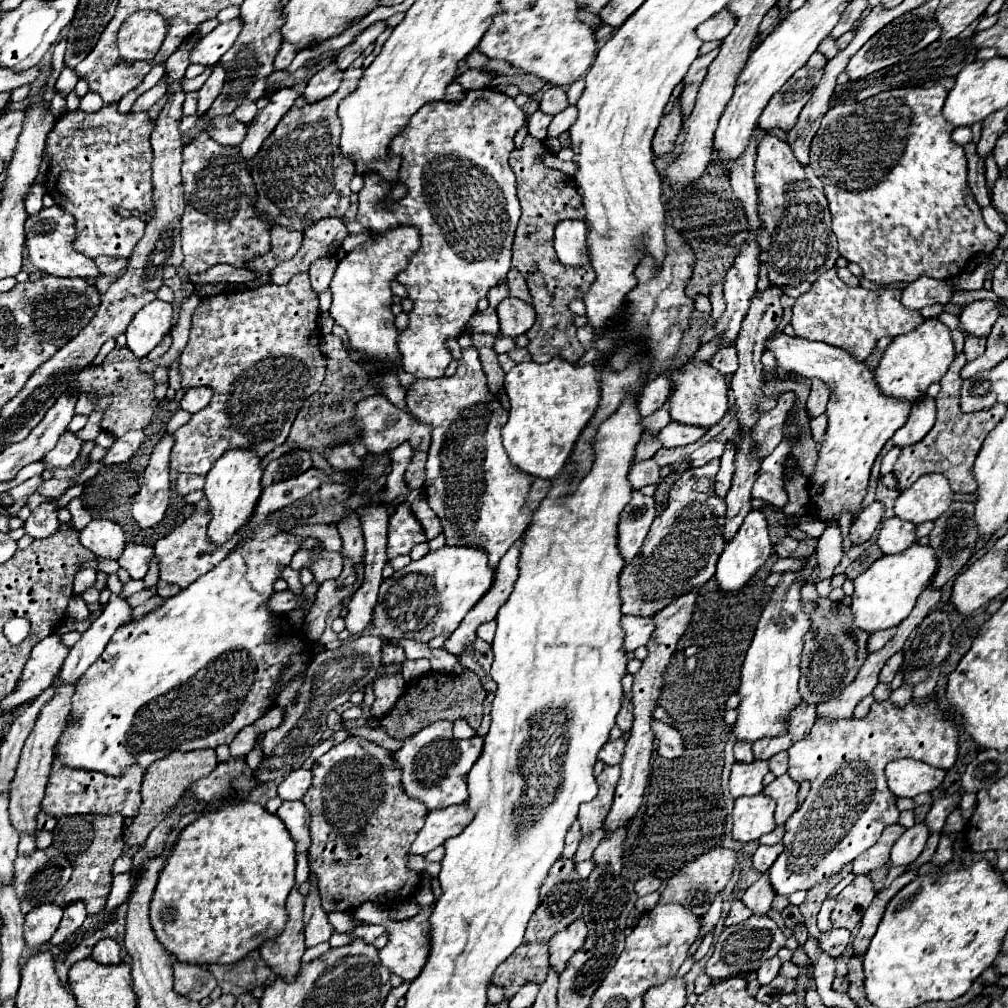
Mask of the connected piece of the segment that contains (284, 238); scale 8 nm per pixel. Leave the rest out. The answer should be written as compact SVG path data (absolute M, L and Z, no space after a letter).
M272 226L270 230L270 240L272 240L272 248L268 254L264 256L256 256L250 262L246 262L246 268L254 270L254 272L272 272L272 268L276 268L280 262L290 260L300 244L302 244L302 234L284 226Z

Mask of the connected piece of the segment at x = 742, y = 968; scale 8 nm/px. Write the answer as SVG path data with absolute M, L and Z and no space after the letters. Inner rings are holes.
M750 916L746 922L724 928L714 944L714 952L710 954L706 962L706 974L712 980L726 980L730 976L748 976L750 972L756 972L756 968L776 956L776 952L784 946L786 938L778 924L770 916Z

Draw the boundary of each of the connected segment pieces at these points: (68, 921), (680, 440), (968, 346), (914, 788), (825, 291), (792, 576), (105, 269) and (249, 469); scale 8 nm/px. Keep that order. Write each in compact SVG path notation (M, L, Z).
M74 902L74 904L66 906L66 908L64 908L64 918L62 918L62 922L60 922L56 934L52 936L50 944L62 944L70 934L74 934L74 932L82 926L82 922L86 920L86 916L88 916L88 914L86 914L84 904Z
M670 422L656 434L656 440L662 444L662 448L676 448L676 446L692 444L704 434L706 434L704 428L688 428L686 424Z
M968 336L964 340L964 356L966 360L974 360L978 358L982 352L984 352L984 344L986 344L986 338L978 338L978 336Z
M904 758L886 766L886 780L898 798L914 798L920 792L932 792L942 780L946 770L928 766L924 762Z
M832 268L826 270L806 294L796 298L796 304L792 306L792 328L798 336L844 348L850 356L854 356L854 360L864 362L882 336L894 338L914 330L924 322L918 310L908 310L900 302L900 296L902 290L892 286L878 290L848 286L836 276L836 270Z
M786 572L784 580L776 586L768 606L762 610L754 640L742 664L740 686L736 690L740 696L740 704L736 708L738 718L730 730L736 742L756 742L758 738L782 736L788 732L790 714L802 702L798 694L800 654L802 638L810 628L810 620L802 612L800 588L802 584L796 580L796 572Z
M98 256L94 258L94 264L102 276L116 276L120 270L126 268L124 258L110 258L110 256Z
M228 450L206 474L206 484L204 492L208 498L208 512L210 512L210 524L208 524L208 538L216 544L222 546L228 542L232 536L240 534L242 528L250 522L258 498L262 494L262 468L258 468L260 458L252 452L246 450Z

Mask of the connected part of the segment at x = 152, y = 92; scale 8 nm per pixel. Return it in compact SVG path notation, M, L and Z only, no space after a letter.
M166 74L158 80L158 84L154 86L154 88L150 88L148 92L144 92L136 102L134 102L134 106L132 106L132 110L134 112L140 112L140 110L148 110L152 104L156 104L158 100L162 100L164 98L164 94L166 94L166 88L168 88L168 82L166 82Z

